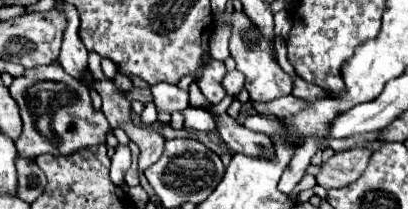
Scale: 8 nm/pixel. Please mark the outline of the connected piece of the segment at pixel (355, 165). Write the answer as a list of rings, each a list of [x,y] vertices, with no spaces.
[[[360,145],[356,149],[332,155],[326,163],[322,163],[322,171],[316,175],[318,185],[330,189],[330,187],[344,187],[350,181],[356,181],[366,169],[368,159],[370,159],[368,145]]]

